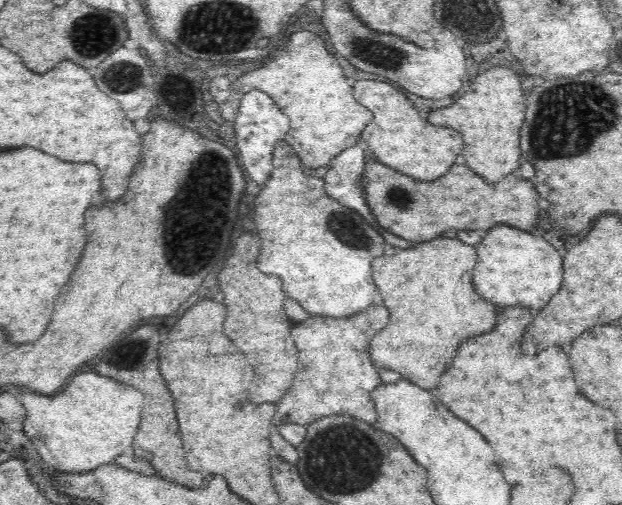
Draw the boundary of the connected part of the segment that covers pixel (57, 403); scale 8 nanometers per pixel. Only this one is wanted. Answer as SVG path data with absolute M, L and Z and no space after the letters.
M81 373L70 379L64 385L65 391L57 395L33 392L18 396L26 409L22 423L28 449L52 470L79 474L111 463L131 447L140 426L145 397L135 387L97 373Z

